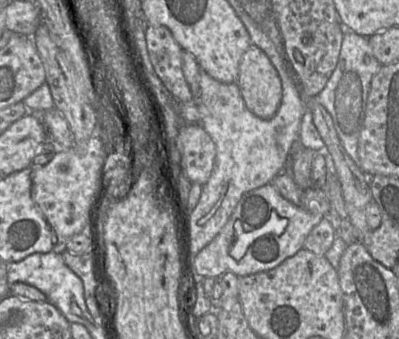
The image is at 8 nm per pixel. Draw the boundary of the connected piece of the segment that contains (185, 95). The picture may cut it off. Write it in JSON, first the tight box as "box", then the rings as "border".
{"box":[147,25,193,103],"border":[[[149,25],[147,50],[154,70],[179,103],[193,101],[193,95],[182,70],[182,48],[165,26]]]}

